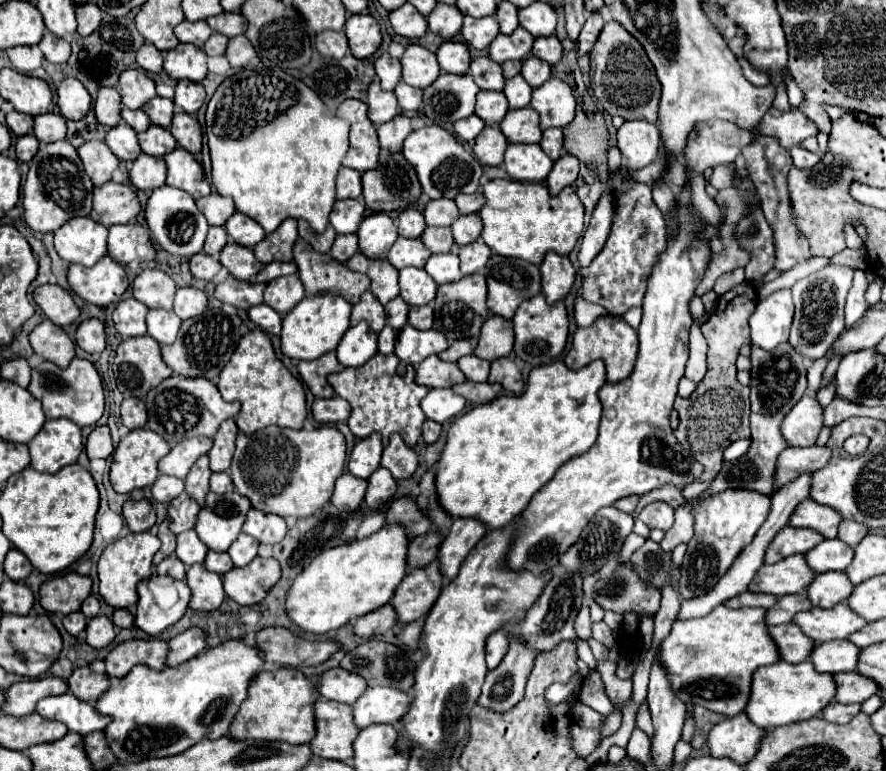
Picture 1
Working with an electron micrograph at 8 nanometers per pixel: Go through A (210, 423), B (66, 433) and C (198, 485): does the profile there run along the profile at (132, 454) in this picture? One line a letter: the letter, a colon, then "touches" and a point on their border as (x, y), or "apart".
A: touches (159, 435)
B: apart
C: apart

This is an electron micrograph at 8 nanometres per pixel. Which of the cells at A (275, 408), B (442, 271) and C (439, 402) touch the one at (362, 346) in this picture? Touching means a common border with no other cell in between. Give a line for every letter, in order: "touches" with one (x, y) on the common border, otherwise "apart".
A: apart
B: apart
C: apart

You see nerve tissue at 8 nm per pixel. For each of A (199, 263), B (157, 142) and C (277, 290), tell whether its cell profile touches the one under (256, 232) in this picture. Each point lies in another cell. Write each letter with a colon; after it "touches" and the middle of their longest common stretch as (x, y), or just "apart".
A: apart
B: apart
C: apart

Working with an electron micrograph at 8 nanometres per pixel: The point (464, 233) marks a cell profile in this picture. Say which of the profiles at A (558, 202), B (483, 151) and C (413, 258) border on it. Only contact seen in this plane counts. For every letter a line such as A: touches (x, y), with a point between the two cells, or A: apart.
A: touches (483, 224)
B: apart
C: apart

